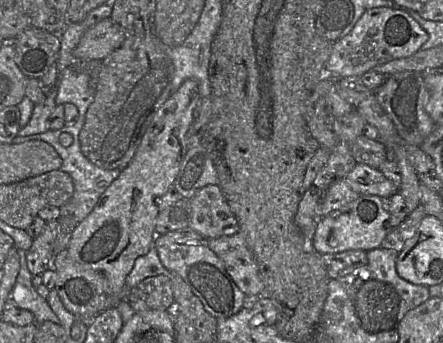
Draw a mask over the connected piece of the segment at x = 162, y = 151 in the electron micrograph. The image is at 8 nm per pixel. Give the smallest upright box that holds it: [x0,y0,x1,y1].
[68,80,200,327]

